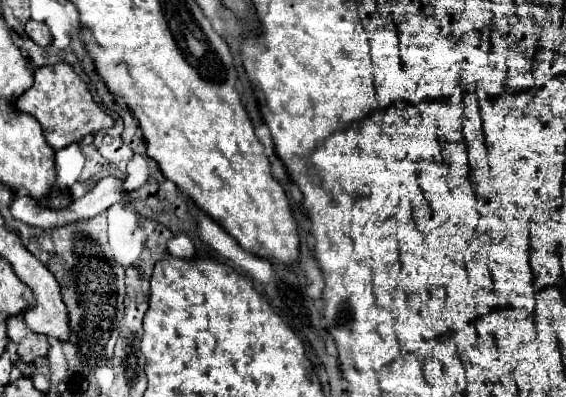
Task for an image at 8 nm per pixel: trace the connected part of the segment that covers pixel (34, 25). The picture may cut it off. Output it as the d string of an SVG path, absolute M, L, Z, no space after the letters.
M28 21L24 29L26 29L28 37L30 37L36 45L40 45L40 47L50 45L52 35L50 35L50 29L48 29L44 23L38 23L38 21Z

